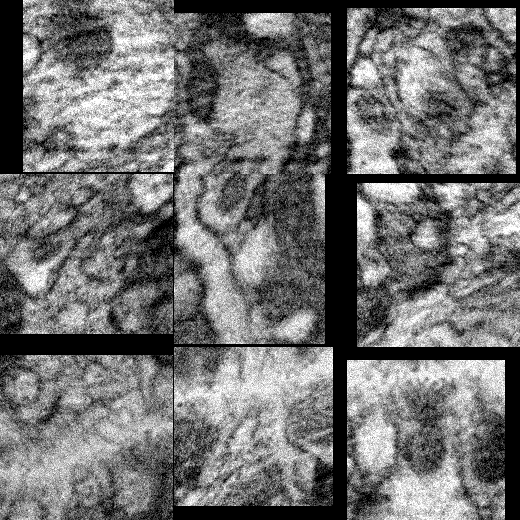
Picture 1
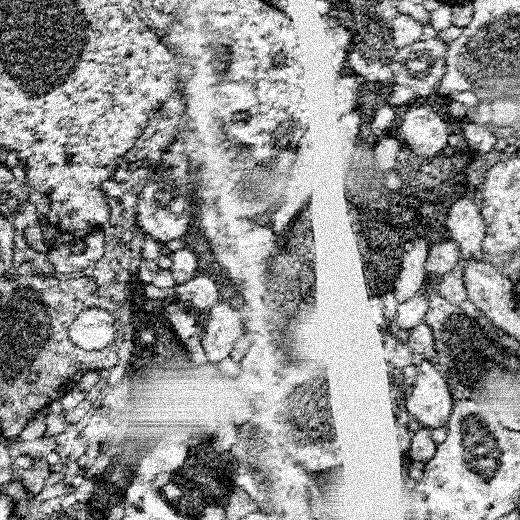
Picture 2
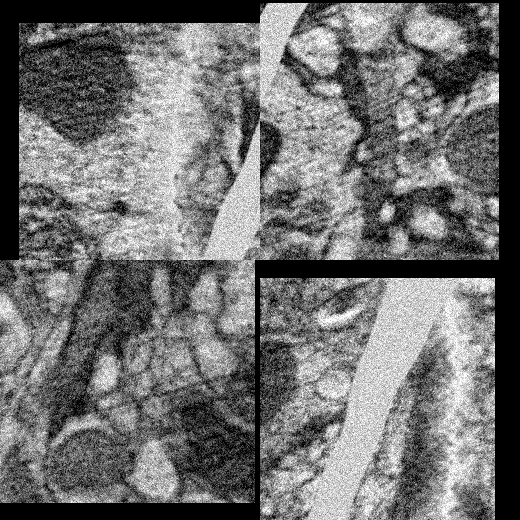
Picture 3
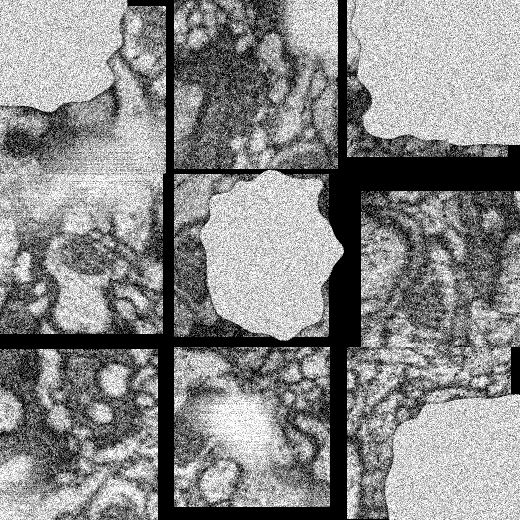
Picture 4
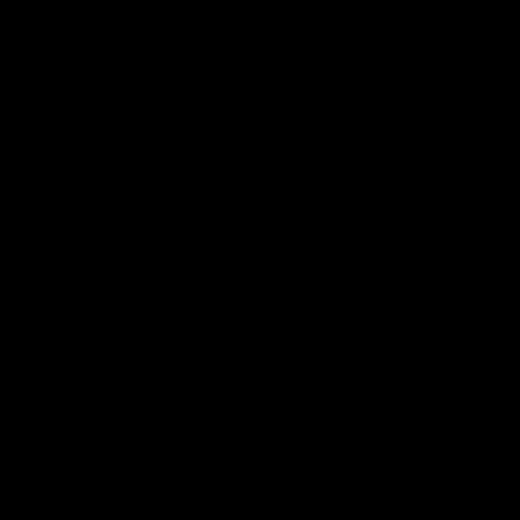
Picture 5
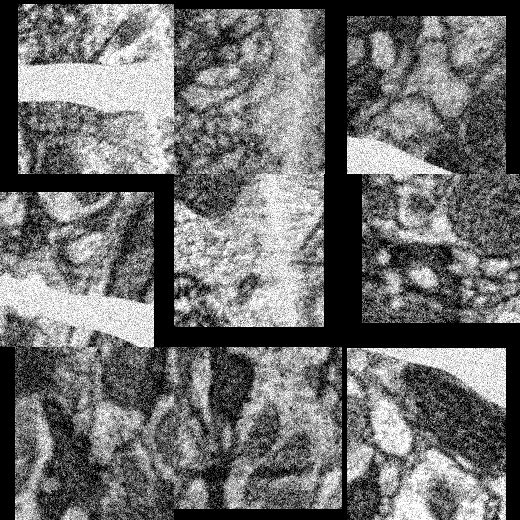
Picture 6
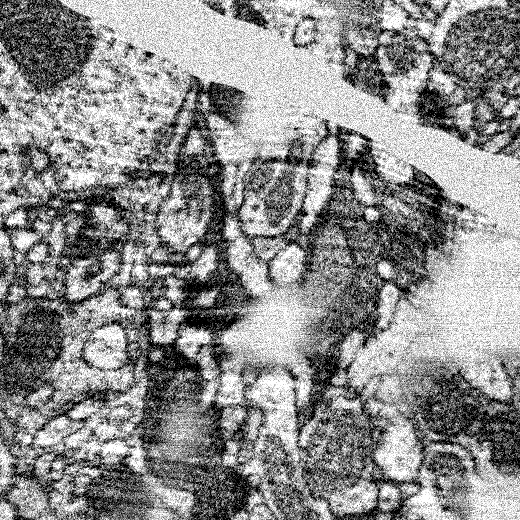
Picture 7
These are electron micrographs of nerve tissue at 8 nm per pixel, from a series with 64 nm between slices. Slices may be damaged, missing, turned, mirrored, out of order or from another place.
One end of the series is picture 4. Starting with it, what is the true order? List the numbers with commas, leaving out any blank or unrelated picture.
4, 1, 7, 2, 3, 6

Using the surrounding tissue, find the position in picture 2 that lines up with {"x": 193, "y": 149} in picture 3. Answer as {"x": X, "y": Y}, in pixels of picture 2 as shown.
{"x": 150, "y": 103}

